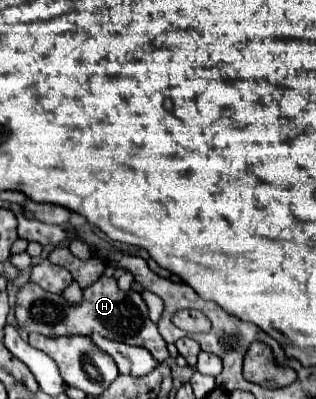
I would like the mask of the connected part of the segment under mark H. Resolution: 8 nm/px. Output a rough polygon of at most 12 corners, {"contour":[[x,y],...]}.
{"contour":[[102,276],[78,304],[28,282],[16,300],[22,330],[102,334],[170,358],[140,292]]}

